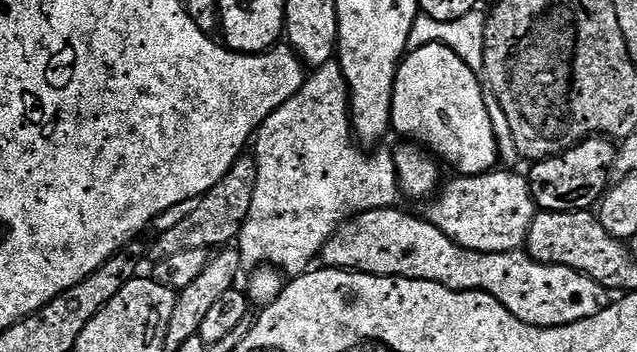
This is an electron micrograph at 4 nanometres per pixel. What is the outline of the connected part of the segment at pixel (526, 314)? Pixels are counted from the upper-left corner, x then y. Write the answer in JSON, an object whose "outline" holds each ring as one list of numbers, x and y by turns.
{"outline":[[524,250,497,252,497,293,493,297,515,318,536,328,558,328,591,318,603,307,601,285,582,272,558,264,541,264]]}

